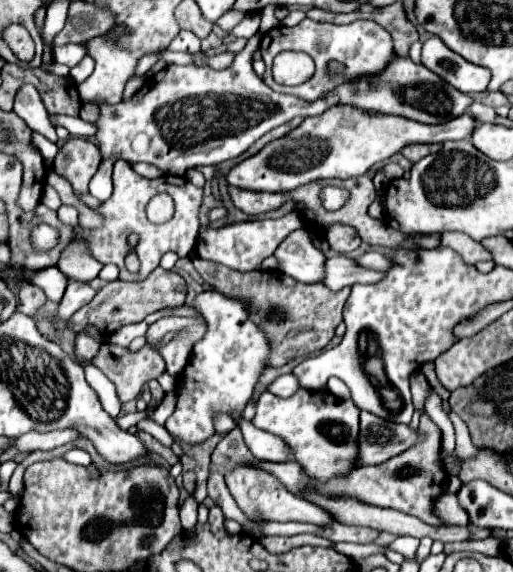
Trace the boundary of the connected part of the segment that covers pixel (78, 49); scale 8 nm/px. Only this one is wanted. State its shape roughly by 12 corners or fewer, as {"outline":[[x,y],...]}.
{"outline":[[84,44],[54,48],[54,60],[74,68],[86,56]]}

